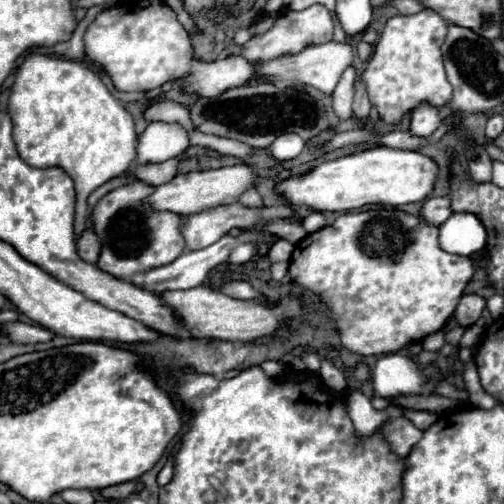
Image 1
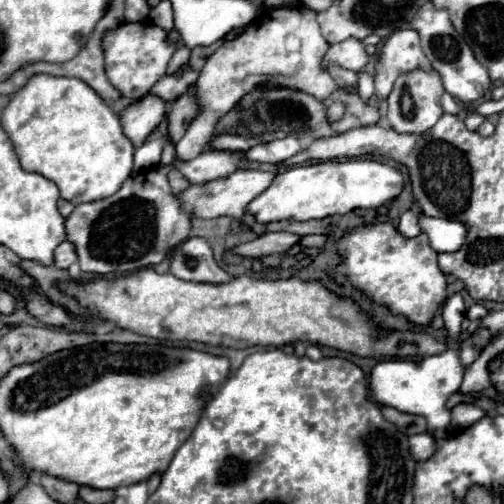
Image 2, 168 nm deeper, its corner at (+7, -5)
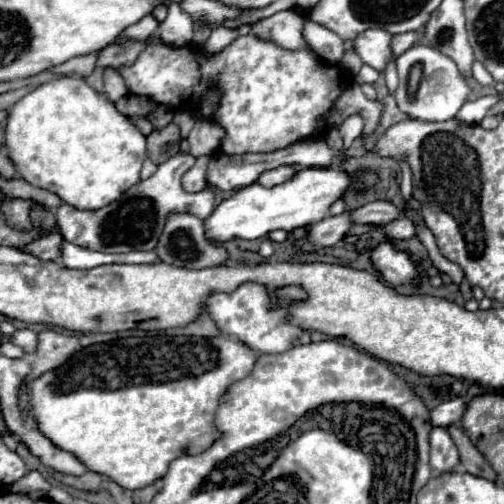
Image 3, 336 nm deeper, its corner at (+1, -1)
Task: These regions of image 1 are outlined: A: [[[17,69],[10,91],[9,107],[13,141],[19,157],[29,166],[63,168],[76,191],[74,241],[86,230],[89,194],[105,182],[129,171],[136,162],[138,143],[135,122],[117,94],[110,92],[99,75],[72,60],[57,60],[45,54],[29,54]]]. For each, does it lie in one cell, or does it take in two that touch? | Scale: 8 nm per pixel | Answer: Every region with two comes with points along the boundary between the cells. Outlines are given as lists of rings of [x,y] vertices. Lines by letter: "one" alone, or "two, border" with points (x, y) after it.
A: one

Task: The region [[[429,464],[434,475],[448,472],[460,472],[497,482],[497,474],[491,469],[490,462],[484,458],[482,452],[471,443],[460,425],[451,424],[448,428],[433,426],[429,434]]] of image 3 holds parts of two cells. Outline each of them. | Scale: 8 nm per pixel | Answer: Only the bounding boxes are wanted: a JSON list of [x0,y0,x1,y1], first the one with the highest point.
[[447,424,497,482],[429,426,459,475]]

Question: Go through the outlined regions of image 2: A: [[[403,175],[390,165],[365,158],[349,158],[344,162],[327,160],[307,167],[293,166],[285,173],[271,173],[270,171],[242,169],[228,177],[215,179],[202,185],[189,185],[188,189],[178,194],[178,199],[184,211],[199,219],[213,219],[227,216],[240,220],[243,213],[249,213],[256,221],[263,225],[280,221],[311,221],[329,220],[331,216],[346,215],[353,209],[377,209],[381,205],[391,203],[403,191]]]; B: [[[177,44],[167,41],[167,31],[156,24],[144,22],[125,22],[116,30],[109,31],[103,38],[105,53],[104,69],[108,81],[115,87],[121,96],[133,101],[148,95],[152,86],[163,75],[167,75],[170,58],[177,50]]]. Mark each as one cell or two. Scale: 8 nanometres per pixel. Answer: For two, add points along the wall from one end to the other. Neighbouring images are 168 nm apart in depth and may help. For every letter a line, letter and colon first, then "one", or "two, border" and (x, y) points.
A: two, border (276, 173), (267, 187), (243, 209), (245, 212)
B: one

